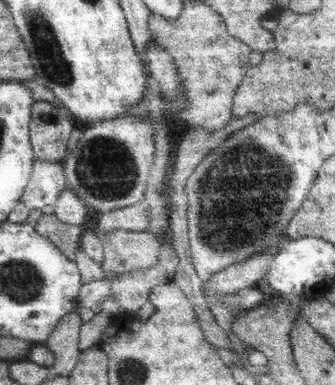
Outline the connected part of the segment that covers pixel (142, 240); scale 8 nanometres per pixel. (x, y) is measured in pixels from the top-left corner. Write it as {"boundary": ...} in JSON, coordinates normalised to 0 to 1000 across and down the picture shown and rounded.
{"boundary":[[[337,597],[296,613],[313,657],[304,699],[325,712],[436,699],[472,683],[481,616],[451,603]]]}

